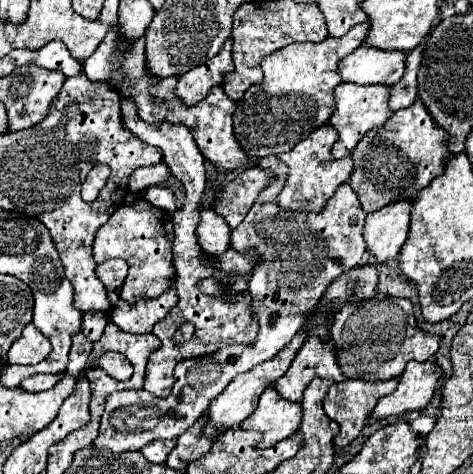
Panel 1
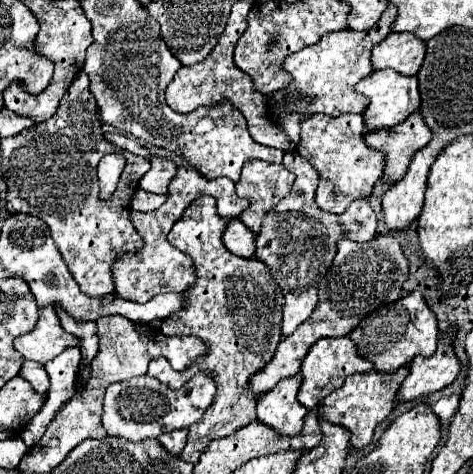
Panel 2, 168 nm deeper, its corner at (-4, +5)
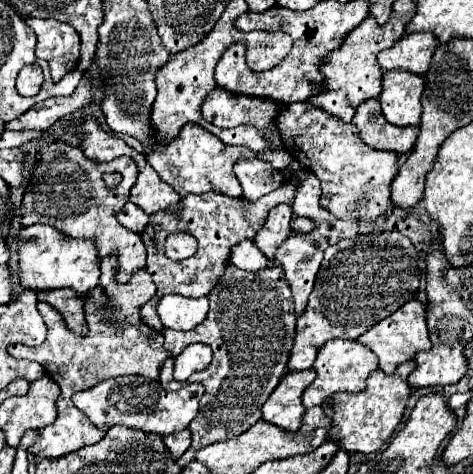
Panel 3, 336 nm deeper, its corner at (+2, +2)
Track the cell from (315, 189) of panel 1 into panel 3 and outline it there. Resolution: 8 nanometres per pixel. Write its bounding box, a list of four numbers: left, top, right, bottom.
[278,102,398,222]

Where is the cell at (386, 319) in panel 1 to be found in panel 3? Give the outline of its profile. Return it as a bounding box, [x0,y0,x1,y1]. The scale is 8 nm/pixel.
[360,300,432,374]

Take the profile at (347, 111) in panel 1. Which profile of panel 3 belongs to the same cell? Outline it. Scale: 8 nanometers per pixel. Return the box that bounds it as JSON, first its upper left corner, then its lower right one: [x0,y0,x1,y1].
[380,70,426,126]

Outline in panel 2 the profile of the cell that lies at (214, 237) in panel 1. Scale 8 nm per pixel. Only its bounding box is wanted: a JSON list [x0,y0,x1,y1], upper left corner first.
[222,219,254,257]

